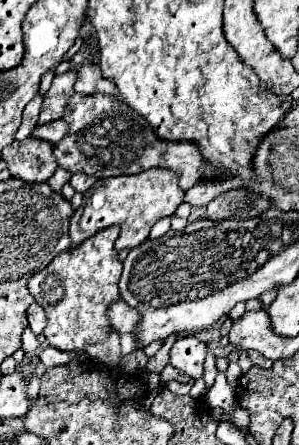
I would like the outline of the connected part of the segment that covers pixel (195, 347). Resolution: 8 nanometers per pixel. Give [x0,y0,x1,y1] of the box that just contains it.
[170,336,206,382]

